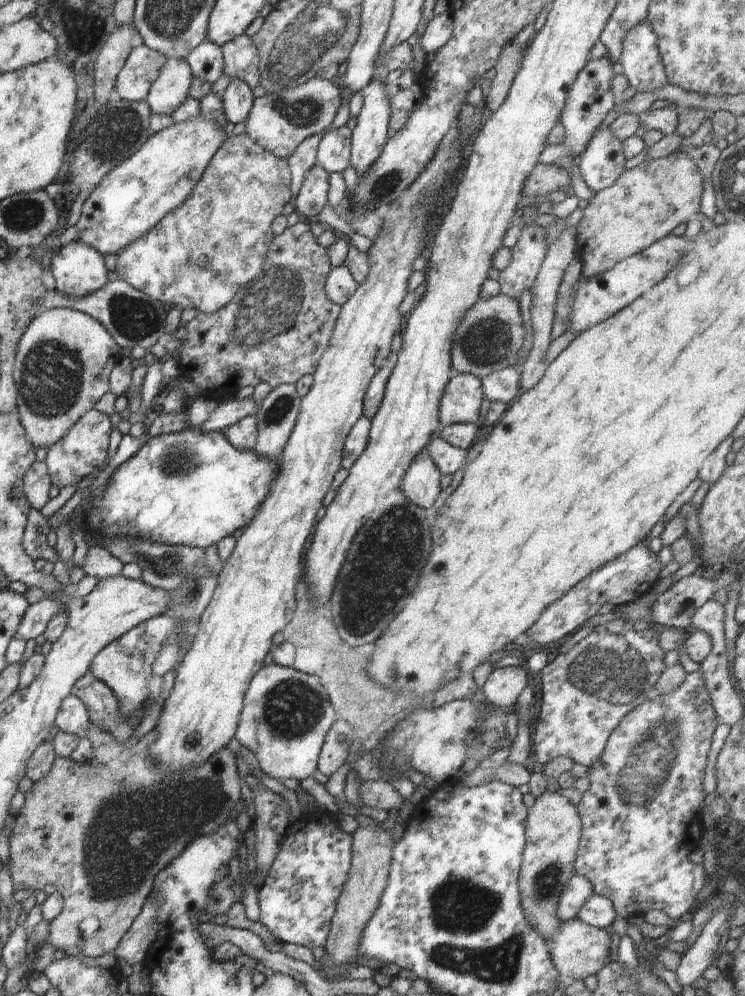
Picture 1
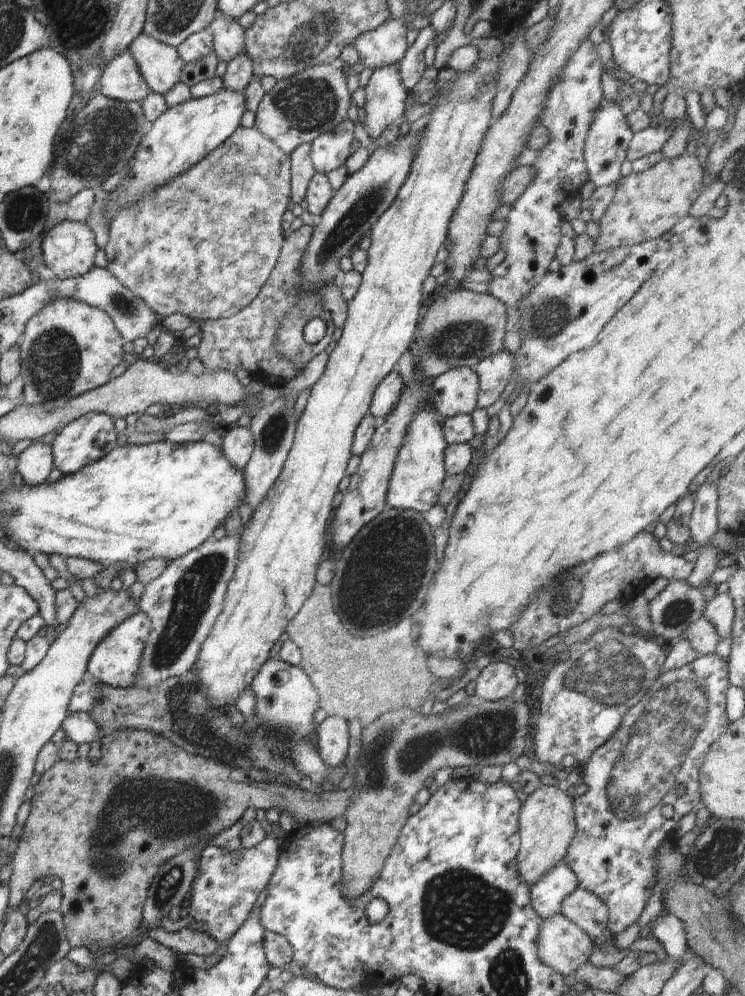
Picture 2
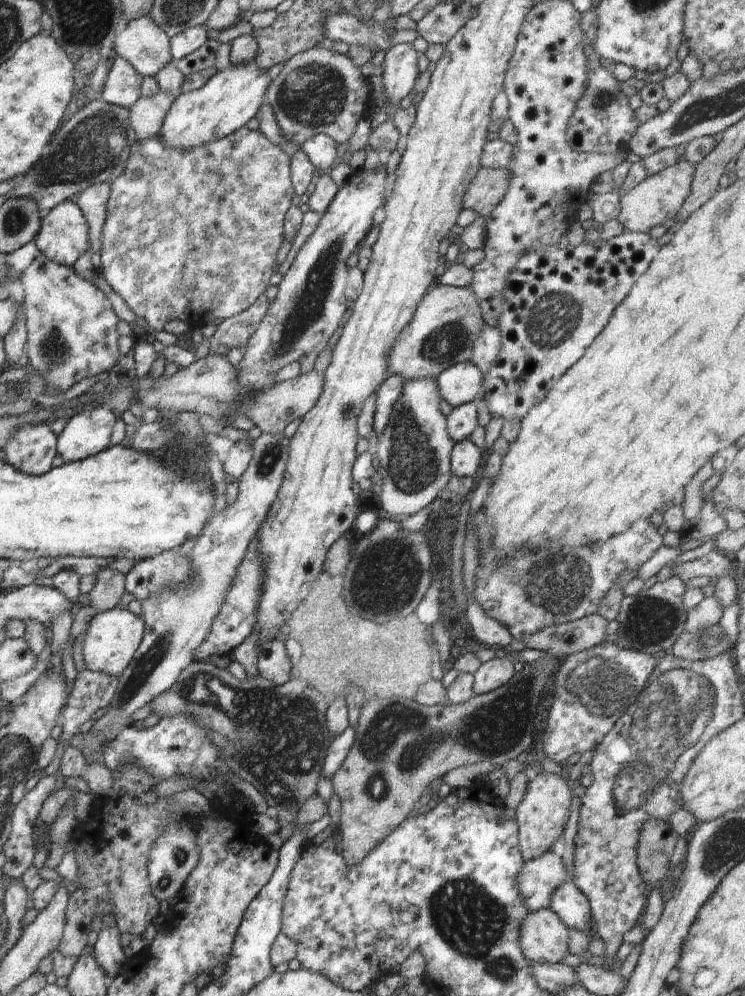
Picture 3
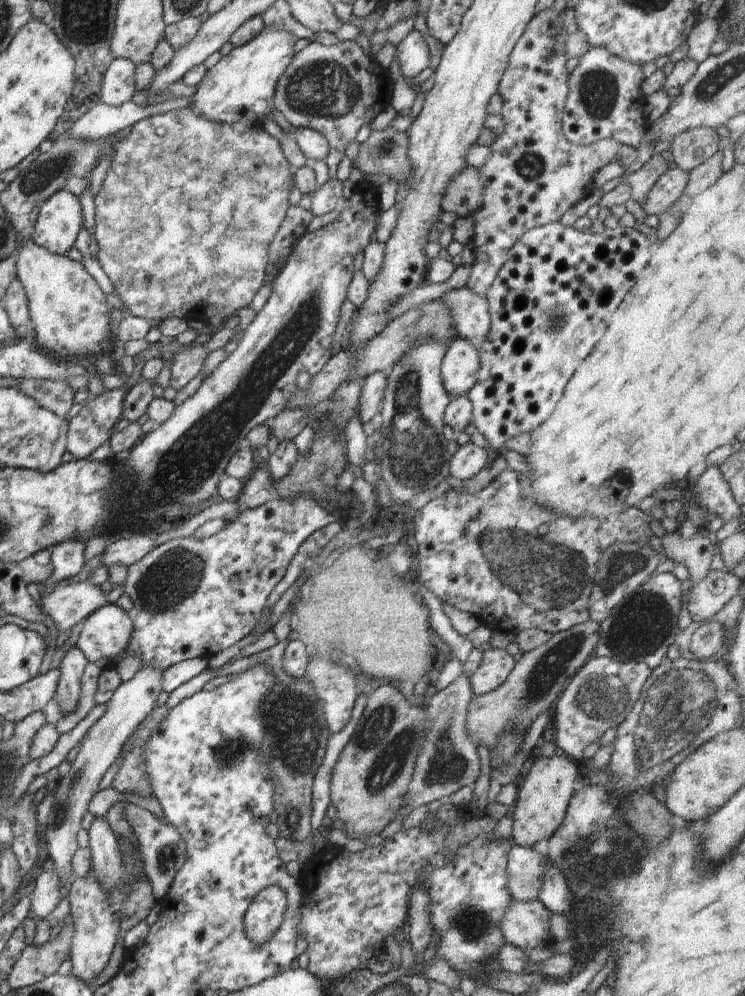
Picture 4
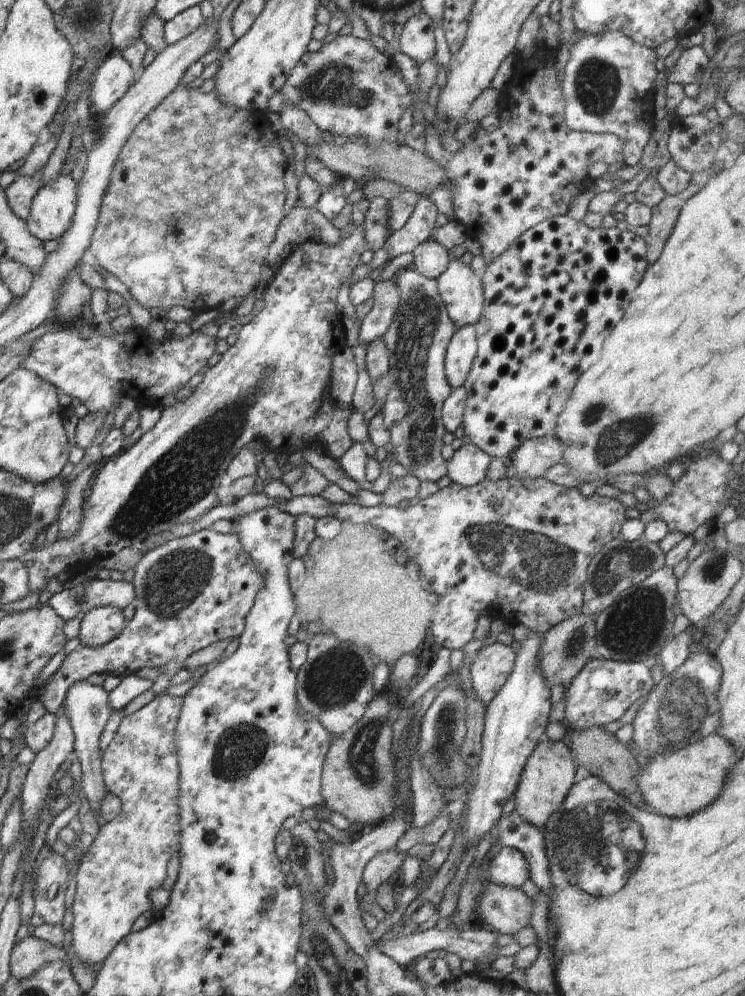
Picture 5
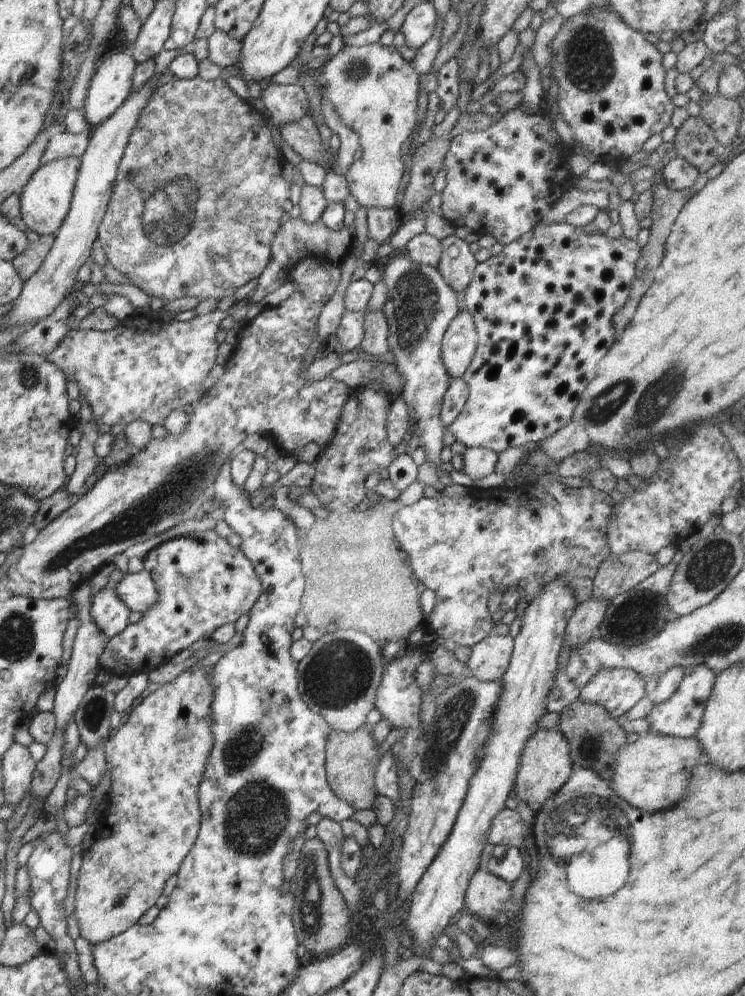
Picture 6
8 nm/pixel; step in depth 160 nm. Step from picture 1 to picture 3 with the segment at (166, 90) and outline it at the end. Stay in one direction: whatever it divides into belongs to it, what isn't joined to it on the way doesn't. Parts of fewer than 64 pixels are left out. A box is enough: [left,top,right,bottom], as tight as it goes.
[114,14,173,78]

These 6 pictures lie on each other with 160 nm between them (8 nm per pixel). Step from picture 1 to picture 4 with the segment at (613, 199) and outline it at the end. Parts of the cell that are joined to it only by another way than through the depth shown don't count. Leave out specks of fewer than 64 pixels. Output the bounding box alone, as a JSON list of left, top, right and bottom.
[639,165,688,217]

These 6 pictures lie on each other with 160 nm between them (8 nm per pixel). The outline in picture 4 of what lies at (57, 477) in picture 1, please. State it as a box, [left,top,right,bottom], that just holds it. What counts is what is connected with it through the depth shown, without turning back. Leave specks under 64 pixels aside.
[66,387,126,459]

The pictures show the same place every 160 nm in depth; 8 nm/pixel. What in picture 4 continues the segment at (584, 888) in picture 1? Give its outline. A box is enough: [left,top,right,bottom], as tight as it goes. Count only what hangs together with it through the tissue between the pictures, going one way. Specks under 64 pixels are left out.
[508,845,547,900]

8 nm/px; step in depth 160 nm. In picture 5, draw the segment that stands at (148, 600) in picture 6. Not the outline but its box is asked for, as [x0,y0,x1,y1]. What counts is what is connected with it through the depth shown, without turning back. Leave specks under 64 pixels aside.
[77,578,135,620]

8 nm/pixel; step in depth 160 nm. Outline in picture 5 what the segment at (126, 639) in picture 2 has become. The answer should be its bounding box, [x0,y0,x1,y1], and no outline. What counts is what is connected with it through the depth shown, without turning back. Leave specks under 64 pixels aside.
[77,607,127,648]

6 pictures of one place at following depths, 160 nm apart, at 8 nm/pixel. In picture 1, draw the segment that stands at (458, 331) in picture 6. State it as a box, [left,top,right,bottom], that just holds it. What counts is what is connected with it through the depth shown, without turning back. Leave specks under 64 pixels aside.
[439,373,485,426]

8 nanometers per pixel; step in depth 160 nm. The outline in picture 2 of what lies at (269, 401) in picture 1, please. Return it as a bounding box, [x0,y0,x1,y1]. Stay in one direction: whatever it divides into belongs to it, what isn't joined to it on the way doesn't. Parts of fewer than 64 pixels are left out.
[243,350,329,510]

